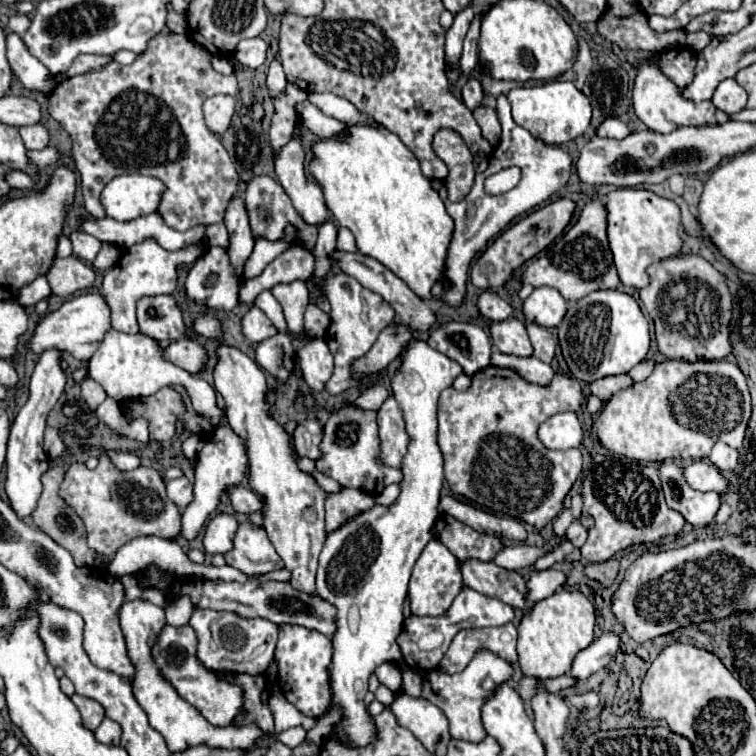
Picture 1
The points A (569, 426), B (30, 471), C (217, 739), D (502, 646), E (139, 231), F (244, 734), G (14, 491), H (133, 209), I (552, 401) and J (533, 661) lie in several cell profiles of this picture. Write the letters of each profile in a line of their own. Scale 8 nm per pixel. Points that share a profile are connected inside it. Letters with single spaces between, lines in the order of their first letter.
A
B G
C F
D
E
H
I
J

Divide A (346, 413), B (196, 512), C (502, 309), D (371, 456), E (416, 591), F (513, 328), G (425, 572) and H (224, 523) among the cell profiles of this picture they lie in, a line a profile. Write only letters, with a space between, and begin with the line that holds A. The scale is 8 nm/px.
A D
B
C
E G
F
H

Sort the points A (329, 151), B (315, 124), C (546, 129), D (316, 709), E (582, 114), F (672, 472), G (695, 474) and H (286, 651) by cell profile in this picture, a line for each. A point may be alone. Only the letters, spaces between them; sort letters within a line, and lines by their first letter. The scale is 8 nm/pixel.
A
B
C E
D H
F
G

